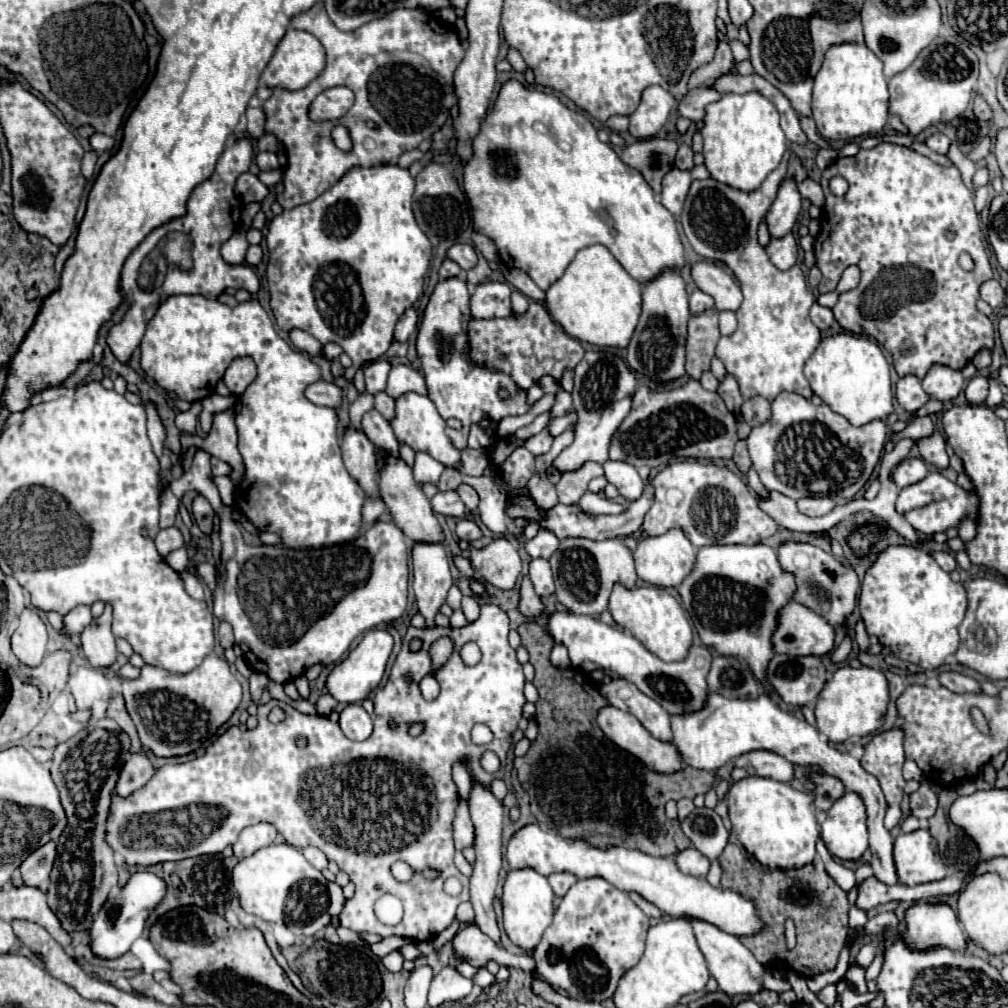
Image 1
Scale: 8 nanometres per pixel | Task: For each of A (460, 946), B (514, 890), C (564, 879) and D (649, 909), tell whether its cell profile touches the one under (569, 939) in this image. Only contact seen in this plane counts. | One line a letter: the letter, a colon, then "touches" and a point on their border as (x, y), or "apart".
A: touches (534, 962)
B: touches (546, 927)
C: touches (567, 890)
D: touches (638, 907)

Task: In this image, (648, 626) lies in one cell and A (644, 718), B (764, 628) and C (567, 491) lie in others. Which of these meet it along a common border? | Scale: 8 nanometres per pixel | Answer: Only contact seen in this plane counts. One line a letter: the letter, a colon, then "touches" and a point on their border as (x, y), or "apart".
A: apart
B: touches (688, 618)
C: apart

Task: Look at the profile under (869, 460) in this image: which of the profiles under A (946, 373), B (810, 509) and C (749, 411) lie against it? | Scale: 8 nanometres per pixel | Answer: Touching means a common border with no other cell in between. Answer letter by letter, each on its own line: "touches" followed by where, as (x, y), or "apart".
A: apart
B: touches (817, 497)
C: touches (768, 419)

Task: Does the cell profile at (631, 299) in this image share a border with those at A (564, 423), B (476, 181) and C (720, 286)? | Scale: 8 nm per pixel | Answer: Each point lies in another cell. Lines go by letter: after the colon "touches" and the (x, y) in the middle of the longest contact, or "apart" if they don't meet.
A: apart
B: touches (610, 252)
C: apart

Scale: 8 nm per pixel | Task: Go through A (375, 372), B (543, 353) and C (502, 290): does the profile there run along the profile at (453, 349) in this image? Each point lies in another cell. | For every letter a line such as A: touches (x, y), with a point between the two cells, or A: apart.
A: apart
B: touches (488, 365)
C: touches (469, 305)

